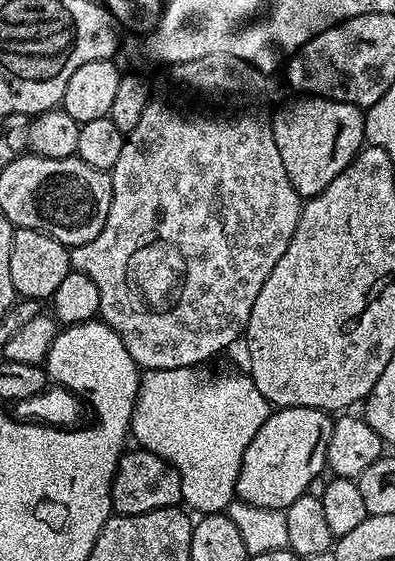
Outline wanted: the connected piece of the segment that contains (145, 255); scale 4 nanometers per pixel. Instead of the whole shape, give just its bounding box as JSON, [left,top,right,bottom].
[69,55,303,371]

